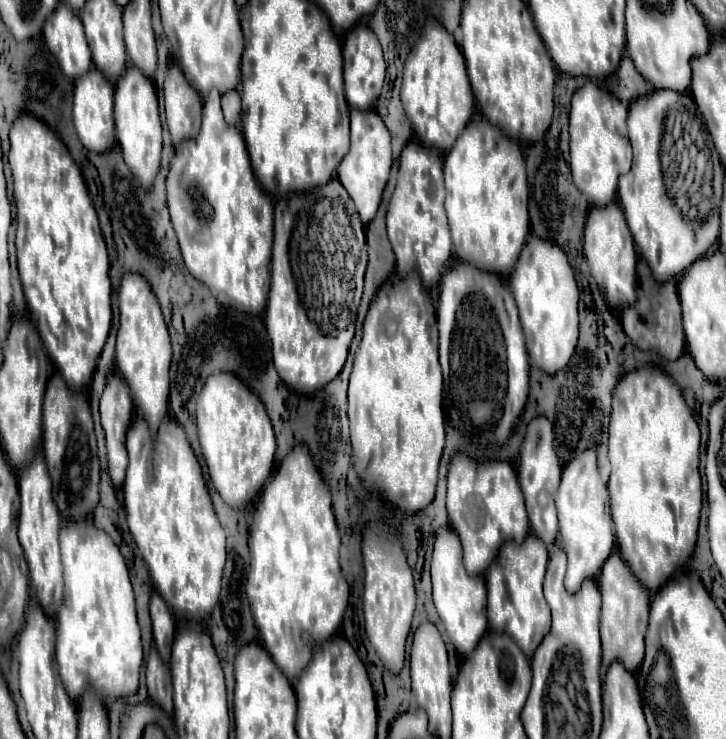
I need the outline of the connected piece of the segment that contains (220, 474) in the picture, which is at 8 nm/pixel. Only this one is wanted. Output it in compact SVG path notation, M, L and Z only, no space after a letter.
M211 373L197 401L197 427L211 481L223 501L245 507L257 499L275 461L275 433L261 397L233 373Z

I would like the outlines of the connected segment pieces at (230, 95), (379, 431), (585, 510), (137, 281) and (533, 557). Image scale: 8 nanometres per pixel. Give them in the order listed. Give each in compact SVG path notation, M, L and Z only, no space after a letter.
M239 87L223 93L221 103L223 103L225 121L229 125L237 125L239 127L239 123L241 123L241 93L239 93Z
M395 277L383 283L371 301L363 323L363 339L349 379L349 421L355 469L365 487L379 491L407 513L425 509L435 495L437 469L445 447L445 419L435 307L419 277L407 277L407 281L399 281L399 277Z
M587 449L569 461L563 469L561 485L555 493L555 505L559 513L559 539L567 549L567 575L565 587L569 593L575 593L585 577L597 577L605 559L615 547L615 533L611 521L609 493L607 485L601 479L597 453Z
M125 273L119 285L119 331L115 365L119 373L127 379L139 415L143 415L149 421L153 431L159 427L161 419L169 411L169 361L171 341L161 315L159 301L145 277L139 277L139 273Z
M527 533L527 541L523 541L523 545L503 545L503 553L499 553L499 565L491 565L485 575L489 593L489 629L507 631L517 641L527 659L533 657L551 623L549 605L543 597L543 575L547 567L547 557L547 545L543 545L543 541L535 537L535 533Z

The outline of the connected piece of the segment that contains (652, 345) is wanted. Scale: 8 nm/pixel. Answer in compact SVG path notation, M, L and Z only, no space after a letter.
M639 259L637 263L637 279L635 279L635 289L637 289L637 301L629 307L619 309L619 319L625 329L625 333L631 337L631 341L641 347L641 349L655 349L659 355L667 359L677 359L685 351L685 333L683 333L683 319L681 319L681 305L677 299L677 287L675 281L663 281L659 285L649 271L649 265Z

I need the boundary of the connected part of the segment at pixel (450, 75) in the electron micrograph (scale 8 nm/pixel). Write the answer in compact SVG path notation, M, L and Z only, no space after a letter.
M437 19L427 21L415 49L407 55L401 101L421 145L443 153L453 147L455 139L473 115L475 103L471 97L471 83L467 81L467 65L463 65L463 53L459 51L453 35Z

